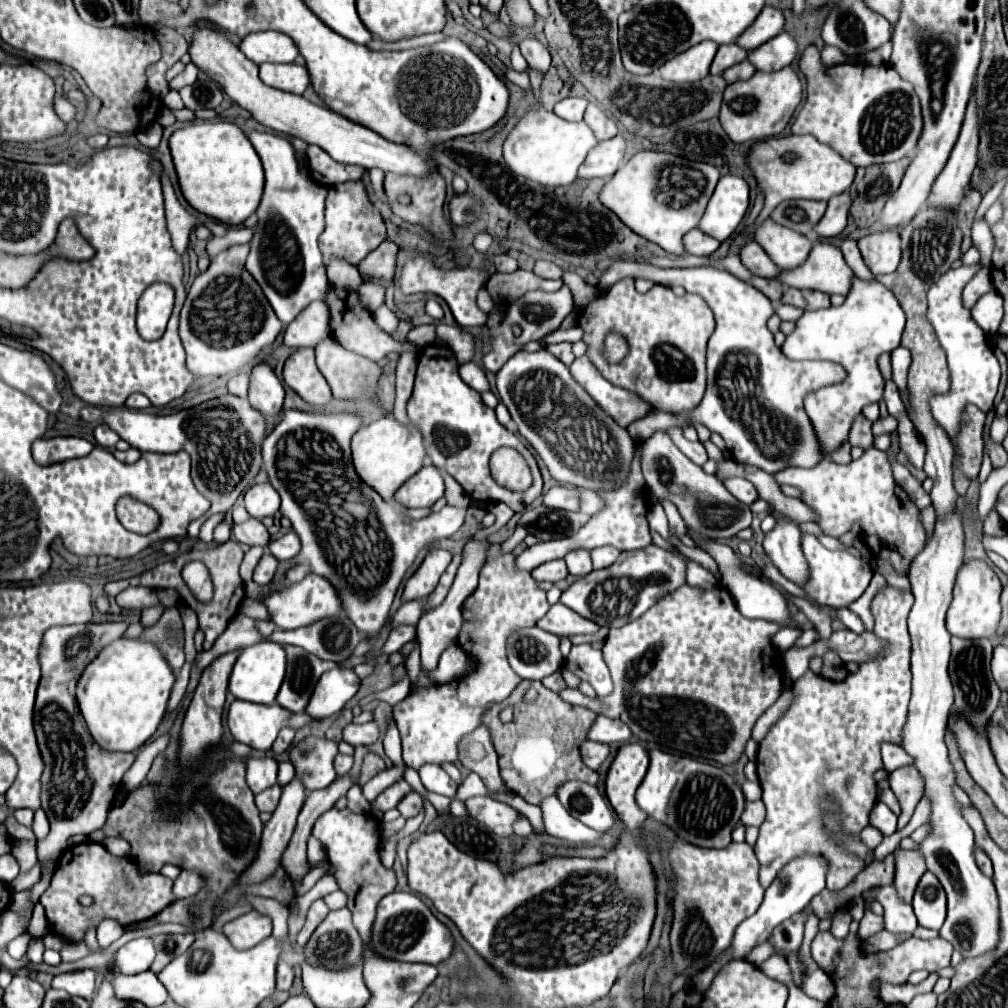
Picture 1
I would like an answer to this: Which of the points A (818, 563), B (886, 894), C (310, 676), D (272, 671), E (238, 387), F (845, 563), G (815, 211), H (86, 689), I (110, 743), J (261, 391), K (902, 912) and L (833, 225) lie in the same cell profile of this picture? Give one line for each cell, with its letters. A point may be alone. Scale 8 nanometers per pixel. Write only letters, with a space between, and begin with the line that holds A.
A F
B K
C
D
E
G
H I
J
L

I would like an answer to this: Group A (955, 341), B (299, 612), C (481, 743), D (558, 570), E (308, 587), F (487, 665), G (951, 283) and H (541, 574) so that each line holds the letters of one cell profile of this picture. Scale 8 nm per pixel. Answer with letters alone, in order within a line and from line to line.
A G
B E
C
D H
F

